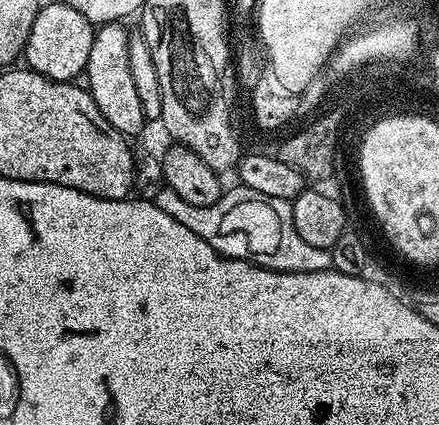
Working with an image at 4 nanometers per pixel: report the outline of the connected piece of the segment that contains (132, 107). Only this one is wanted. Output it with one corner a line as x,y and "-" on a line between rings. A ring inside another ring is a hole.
120,23
111,25
101,25
95,30
92,46
90,47
90,59
86,70
86,88
94,103
98,103
98,111
102,111
102,119
110,123
110,127
117,129
129,139
135,139
136,136
145,132
146,118
142,111
142,103
138,99
138,91
134,87
134,75
130,71
130,51
128,50
129,30
124,30
125,26

